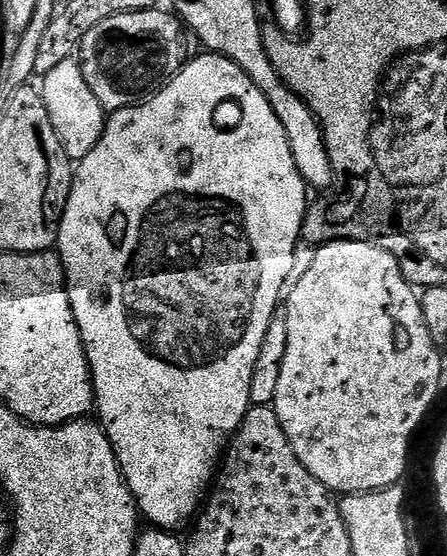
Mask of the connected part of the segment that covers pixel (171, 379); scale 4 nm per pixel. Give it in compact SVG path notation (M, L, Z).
M201 53L198 59L190 58L185 66L182 67L180 73L162 91L157 91L145 102L139 103L135 107L125 107L121 111L112 112L106 118L105 132L99 137L95 149L91 149L91 153L87 153L87 157L83 157L76 164L73 188L69 194L69 200L61 218L61 228L57 234L56 250L61 256L61 266L65 268L64 286L69 292L73 316L77 322L77 328L85 346L85 356L89 362L89 377L95 396L95 415L98 415L96 418L99 420L101 430L105 432L105 436L111 441L113 452L119 461L121 472L125 478L125 484L131 489L133 499L137 503L138 512L143 516L144 522L146 519L149 522L146 524L152 525L154 528L163 531L173 531L178 529L177 527L183 526L185 522L188 524L198 514L199 508L202 506L203 500L214 482L215 472L223 459L223 452L226 450L229 440L233 438L233 434L239 429L241 422L245 420L245 414L249 412L251 406L249 401L251 397L251 373L255 373L255 361L259 361L259 349L263 345L263 337L267 337L267 325L271 325L273 316L278 314L279 304L283 299L283 292L290 282L289 274L295 265L295 252L297 252L297 245L301 239L301 225L304 223L307 214L305 194L307 194L305 182L295 165L295 157L291 153L291 145L287 141L287 133L283 129L279 117L275 117L275 109L271 109L267 97L253 84L251 77L247 77L247 73L243 73L243 69L238 63L222 55L212 53Z

